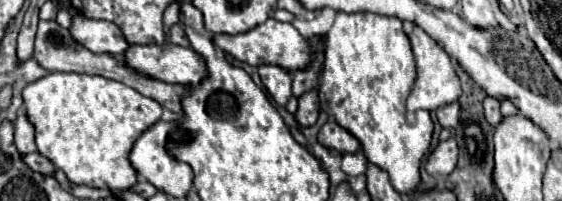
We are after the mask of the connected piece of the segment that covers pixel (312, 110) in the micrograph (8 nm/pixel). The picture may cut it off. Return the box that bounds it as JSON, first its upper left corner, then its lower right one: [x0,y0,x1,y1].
[295,91,319,127]

